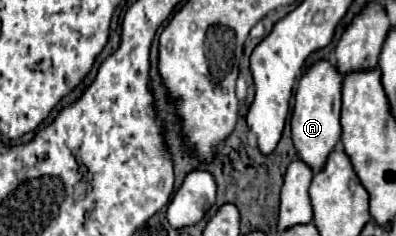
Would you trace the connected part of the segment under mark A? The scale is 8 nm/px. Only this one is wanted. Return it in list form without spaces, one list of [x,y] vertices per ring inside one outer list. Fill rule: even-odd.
[[[326,60],[316,62],[298,82],[296,104],[292,114],[292,142],[298,158],[306,162],[312,172],[322,172],[328,154],[340,140],[340,90],[344,76]]]

